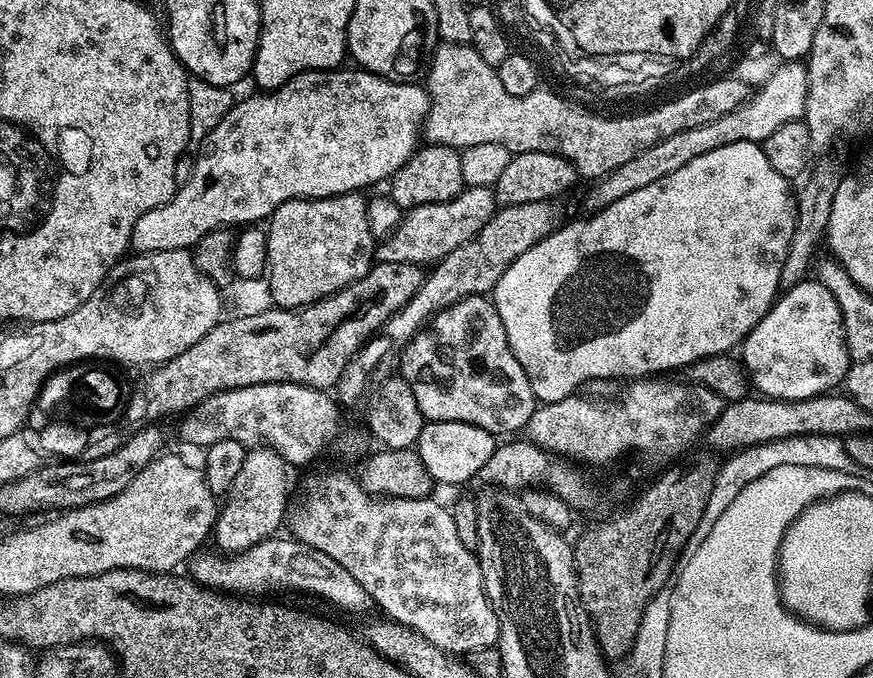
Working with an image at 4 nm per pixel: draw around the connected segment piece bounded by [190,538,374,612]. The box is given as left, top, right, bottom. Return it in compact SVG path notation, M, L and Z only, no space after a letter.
M273 538L263 540L244 552L223 558L221 555L191 557L191 579L201 588L219 590L224 594L246 594L242 592L268 592L274 588L297 588L300 592L310 592L329 600L336 608L346 612L366 612L373 609L370 594L367 594L346 566L338 566L330 554L322 554L322 550L314 550L308 544L301 544L295 538L280 540Z

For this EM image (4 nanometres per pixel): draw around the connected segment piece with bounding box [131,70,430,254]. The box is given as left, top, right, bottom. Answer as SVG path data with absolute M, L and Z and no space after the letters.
M332 70L319 72L302 72L295 76L280 88L275 90L264 90L260 96L248 96L245 100L237 99L231 110L222 118L218 126L209 133L208 139L204 141L202 151L195 157L192 173L186 183L179 185L176 191L171 193L170 199L162 206L142 214L132 231L131 247L137 253L161 252L162 250L178 250L179 248L191 249L206 234L210 234L216 228L228 228L232 224L239 226L252 226L257 222L264 222L271 217L278 206L287 200L321 200L327 196L341 196L347 192L360 192L379 180L387 181L394 173L412 157L418 147L416 135L422 132L424 120L428 117L430 97L427 87L420 88L416 82L401 82L394 79L385 79L376 76L372 72L355 70L356 72L344 72L345 70Z

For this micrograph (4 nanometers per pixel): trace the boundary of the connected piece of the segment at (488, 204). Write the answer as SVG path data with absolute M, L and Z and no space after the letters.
M465 187L464 191L458 193L453 200L409 208L403 213L399 227L391 235L377 243L375 259L379 262L406 262L421 266L435 265L436 261L446 258L446 254L450 254L450 250L458 250L458 246L470 242L470 238L476 236L478 230L482 230L482 226L486 226L486 222L490 222L490 218L497 210L498 201L492 188L469 187Z

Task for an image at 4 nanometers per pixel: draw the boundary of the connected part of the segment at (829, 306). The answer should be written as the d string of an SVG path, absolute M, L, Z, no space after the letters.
M805 278L787 289L773 304L742 345L742 368L751 387L757 388L761 397L770 400L805 400L823 396L845 383L848 374L848 343L844 340L844 319L838 302L830 290L817 279Z

